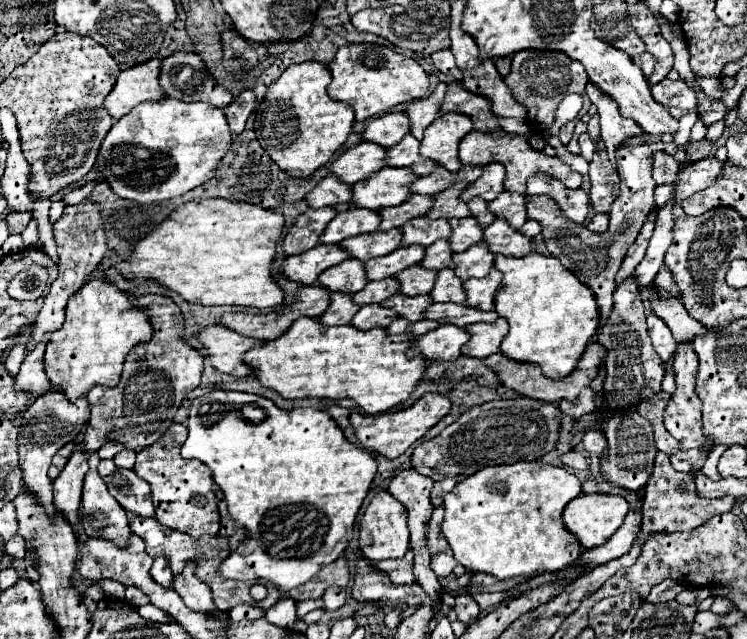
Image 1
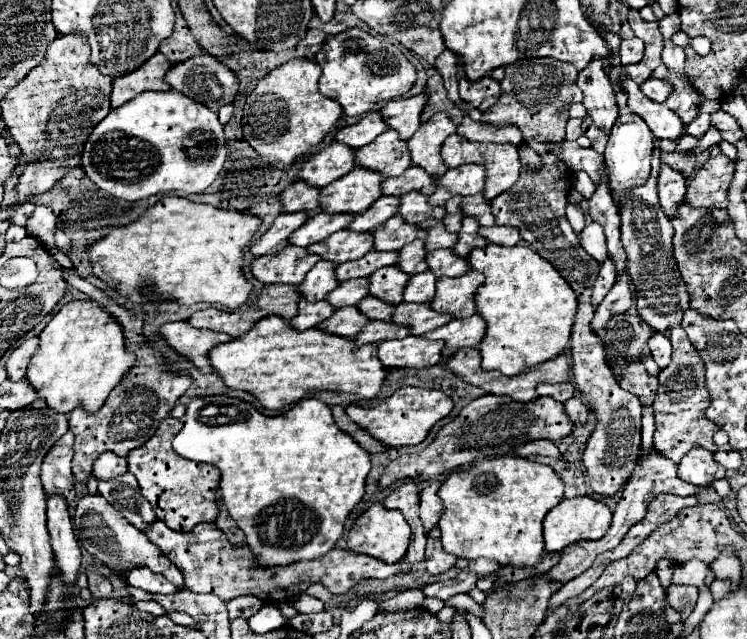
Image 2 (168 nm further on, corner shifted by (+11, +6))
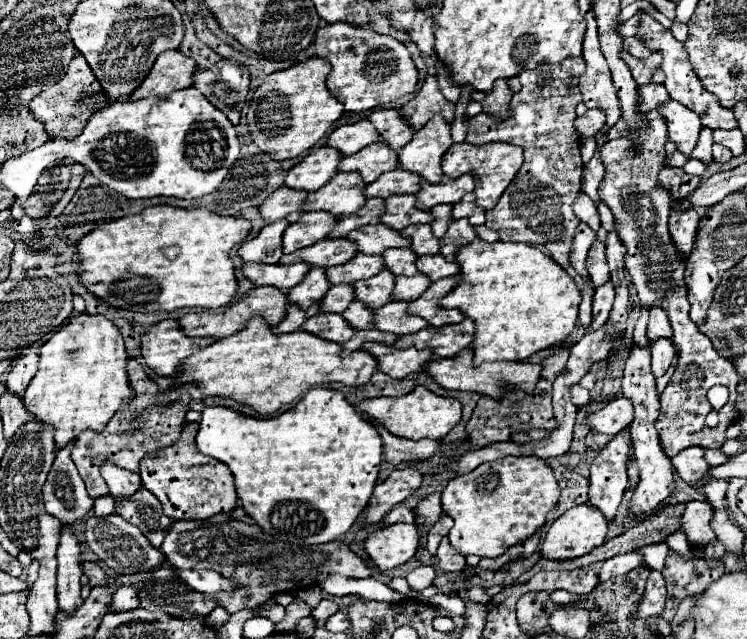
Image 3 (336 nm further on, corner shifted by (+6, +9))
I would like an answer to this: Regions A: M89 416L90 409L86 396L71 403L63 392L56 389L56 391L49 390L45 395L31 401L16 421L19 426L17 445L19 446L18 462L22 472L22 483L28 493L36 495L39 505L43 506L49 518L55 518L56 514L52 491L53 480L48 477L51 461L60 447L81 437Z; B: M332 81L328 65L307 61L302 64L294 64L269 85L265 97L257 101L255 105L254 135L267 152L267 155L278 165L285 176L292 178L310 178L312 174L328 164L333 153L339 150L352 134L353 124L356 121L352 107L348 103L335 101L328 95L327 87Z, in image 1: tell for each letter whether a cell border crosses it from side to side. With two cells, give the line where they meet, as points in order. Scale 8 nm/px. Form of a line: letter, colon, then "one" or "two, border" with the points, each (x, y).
A: one
B: one

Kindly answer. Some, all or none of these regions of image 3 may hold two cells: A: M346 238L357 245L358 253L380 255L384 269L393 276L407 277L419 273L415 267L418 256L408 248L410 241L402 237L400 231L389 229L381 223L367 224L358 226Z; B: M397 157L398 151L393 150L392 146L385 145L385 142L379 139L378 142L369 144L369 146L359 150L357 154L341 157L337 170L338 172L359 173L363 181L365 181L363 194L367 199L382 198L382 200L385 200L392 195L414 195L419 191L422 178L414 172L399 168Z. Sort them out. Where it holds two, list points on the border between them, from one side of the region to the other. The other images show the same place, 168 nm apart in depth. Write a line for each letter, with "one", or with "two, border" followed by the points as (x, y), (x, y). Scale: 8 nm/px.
A: two, border (407, 247), (386, 249), (380, 255)
B: two, border (397, 167), (384, 172), (365, 185)

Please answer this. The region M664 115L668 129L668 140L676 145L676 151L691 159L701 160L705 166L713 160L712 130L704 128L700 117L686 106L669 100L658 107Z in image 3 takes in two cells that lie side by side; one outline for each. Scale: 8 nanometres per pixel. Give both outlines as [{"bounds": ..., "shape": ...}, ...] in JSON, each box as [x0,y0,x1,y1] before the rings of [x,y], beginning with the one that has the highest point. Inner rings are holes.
[{"bounds":[658,100,704,157],"shape":[[[675,100],[664,102],[658,110],[665,117],[668,140],[674,142],[676,151],[680,154],[691,157],[704,128],[698,114]]]},{"bounds":[690,128,714,166],"shape":[[[702,128],[699,141],[690,158],[695,158],[699,161],[701,160],[705,166],[709,166],[711,160],[713,160],[712,146],[714,146],[712,130],[709,128]]]}]

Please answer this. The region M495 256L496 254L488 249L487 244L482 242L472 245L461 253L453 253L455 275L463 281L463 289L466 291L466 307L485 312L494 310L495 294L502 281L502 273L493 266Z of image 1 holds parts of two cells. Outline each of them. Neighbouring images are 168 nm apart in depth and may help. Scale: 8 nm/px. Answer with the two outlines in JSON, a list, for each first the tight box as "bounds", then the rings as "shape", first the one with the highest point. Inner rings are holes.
[{"bounds":[453,243,496,279],"shape":[[[486,243],[472,245],[466,251],[453,253],[454,272],[458,279],[486,277],[491,271],[496,254],[488,249]]]},{"bounds":[463,267,502,312],"shape":[[[492,267],[486,277],[463,281],[463,289],[466,291],[465,306],[485,312],[494,310],[495,294],[501,281],[502,273],[495,267]]]}]

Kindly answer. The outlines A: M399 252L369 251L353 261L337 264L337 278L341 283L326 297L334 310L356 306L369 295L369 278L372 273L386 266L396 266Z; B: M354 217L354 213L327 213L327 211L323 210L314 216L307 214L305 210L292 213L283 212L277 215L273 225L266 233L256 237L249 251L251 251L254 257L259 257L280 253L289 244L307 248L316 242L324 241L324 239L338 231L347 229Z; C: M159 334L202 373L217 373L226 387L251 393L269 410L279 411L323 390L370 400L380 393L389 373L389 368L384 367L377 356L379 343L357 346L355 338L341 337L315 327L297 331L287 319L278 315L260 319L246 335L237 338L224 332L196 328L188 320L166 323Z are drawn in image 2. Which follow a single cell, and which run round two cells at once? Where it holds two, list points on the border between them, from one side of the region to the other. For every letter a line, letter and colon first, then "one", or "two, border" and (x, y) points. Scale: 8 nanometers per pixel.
A: two, border (368, 278), (366, 276), (352, 277), (341, 282)
B: two, border (310, 215), (288, 238), (289, 243)
C: two, border (232, 337), (227, 342), (217, 344), (208, 354), (209, 362), (215, 372)

